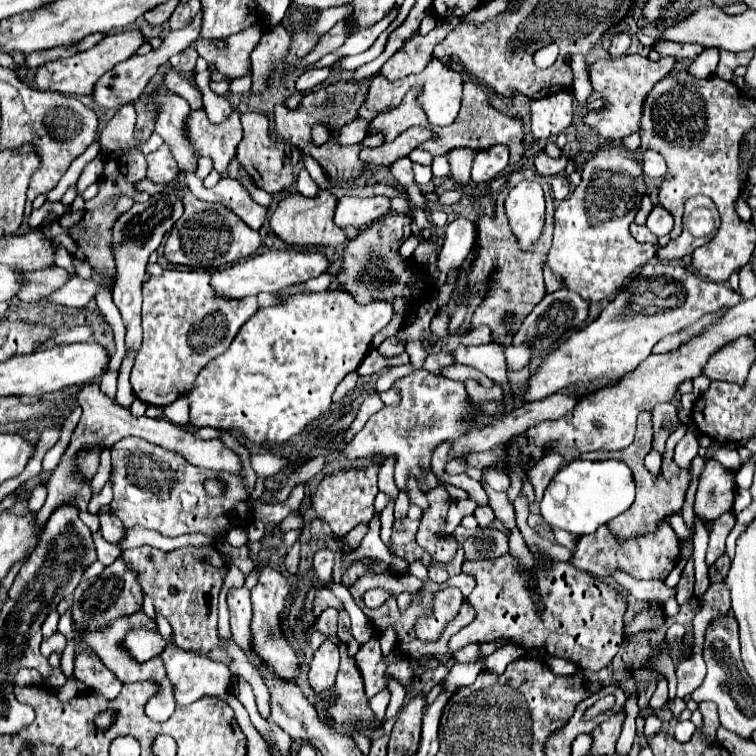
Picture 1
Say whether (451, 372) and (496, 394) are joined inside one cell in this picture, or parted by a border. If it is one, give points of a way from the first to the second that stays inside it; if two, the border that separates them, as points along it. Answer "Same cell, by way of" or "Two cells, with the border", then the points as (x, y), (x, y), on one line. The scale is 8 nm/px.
Two cells, with the border (464, 383), (466, 379), (474, 379), (487, 387), (487, 389), (492, 389), (495, 382)

